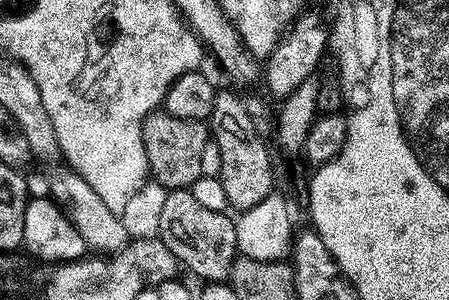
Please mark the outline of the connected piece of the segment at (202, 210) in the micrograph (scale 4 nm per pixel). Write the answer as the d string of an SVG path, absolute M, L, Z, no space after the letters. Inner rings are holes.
M178 188L167 193L168 196L158 204L158 236L165 246L171 250L185 269L189 268L196 276L201 276L204 282L224 282L232 275L232 264L238 258L235 242L236 221L228 212L210 210L198 202L195 191Z

